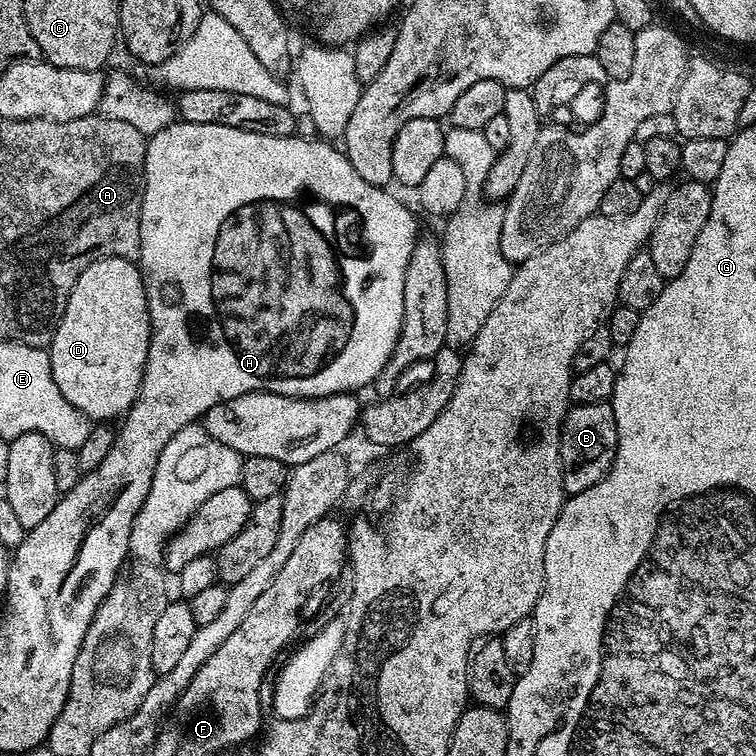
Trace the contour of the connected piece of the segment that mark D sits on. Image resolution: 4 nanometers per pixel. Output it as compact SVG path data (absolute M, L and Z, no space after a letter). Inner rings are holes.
M102 258L86 266L70 290L66 310L46 349L62 398L92 422L123 417L142 386L151 333L139 267L122 258Z

